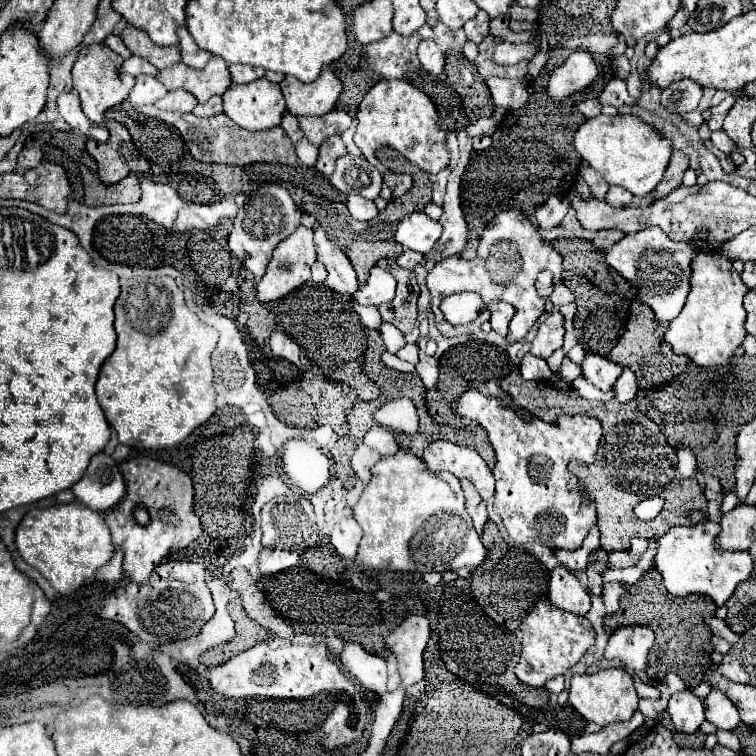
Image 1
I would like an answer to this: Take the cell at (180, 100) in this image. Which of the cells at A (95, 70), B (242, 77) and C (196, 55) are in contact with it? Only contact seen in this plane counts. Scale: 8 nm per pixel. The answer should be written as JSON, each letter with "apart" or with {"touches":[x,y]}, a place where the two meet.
{"A":"apart","B":"apart","C":"apart"}

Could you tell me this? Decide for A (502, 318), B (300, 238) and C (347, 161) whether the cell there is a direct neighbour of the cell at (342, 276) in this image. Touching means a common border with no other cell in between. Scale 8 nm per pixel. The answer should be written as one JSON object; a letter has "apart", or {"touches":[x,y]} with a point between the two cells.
{"A":"apart","B":{"touches":[314,245]},"C":"apart"}

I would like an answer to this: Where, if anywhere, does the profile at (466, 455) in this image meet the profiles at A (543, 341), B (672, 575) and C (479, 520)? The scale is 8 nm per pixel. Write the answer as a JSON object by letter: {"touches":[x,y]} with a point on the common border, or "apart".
{"A":"apart","B":"apart","C":{"touches":[473,486]}}

